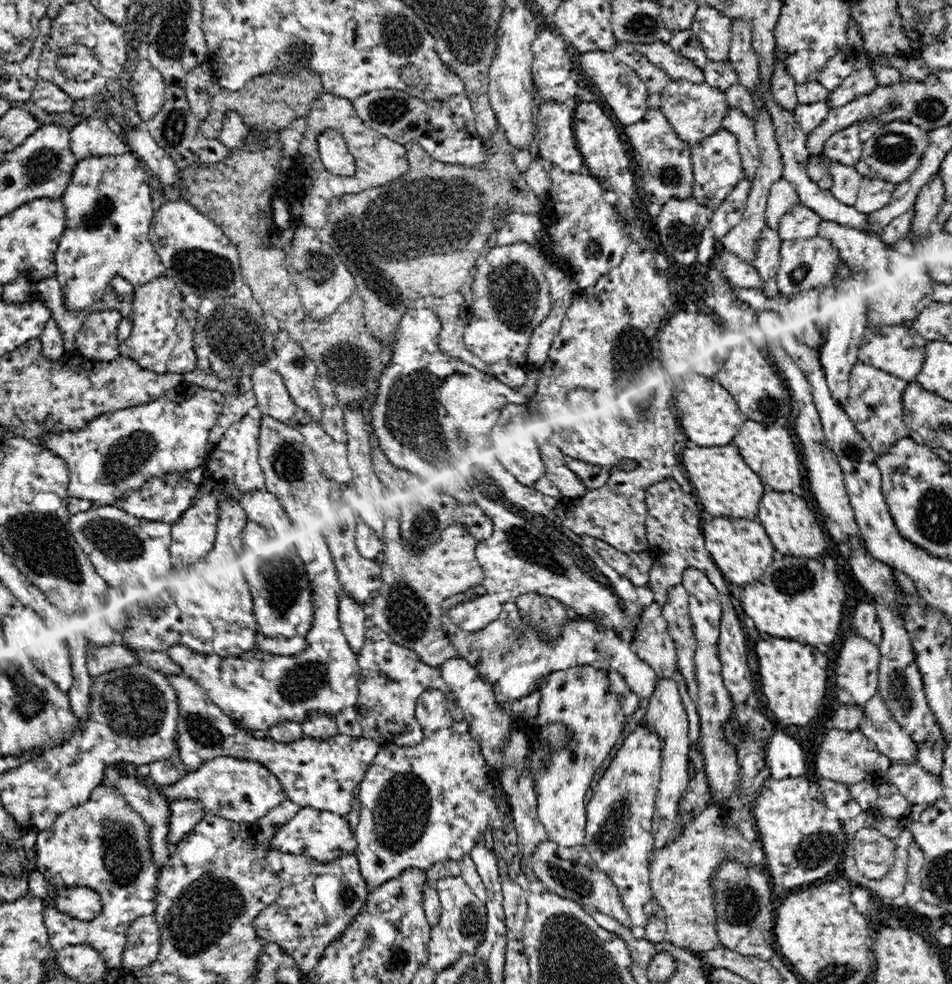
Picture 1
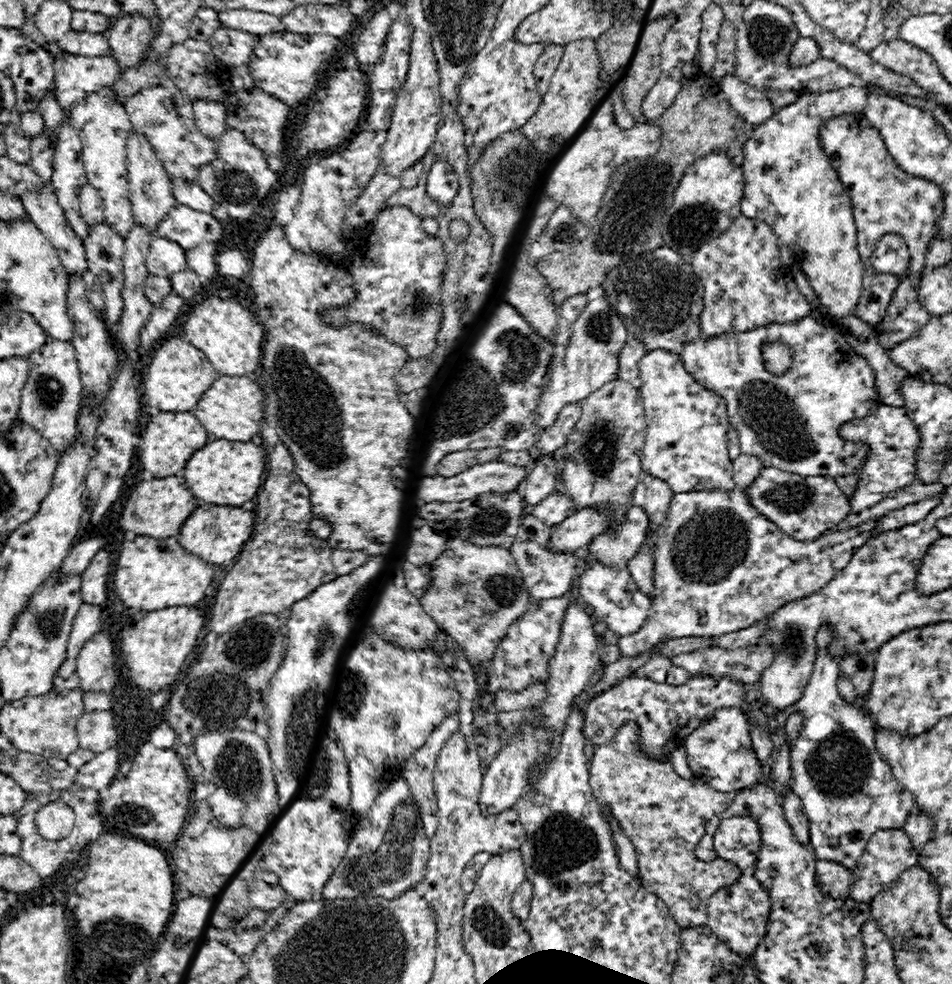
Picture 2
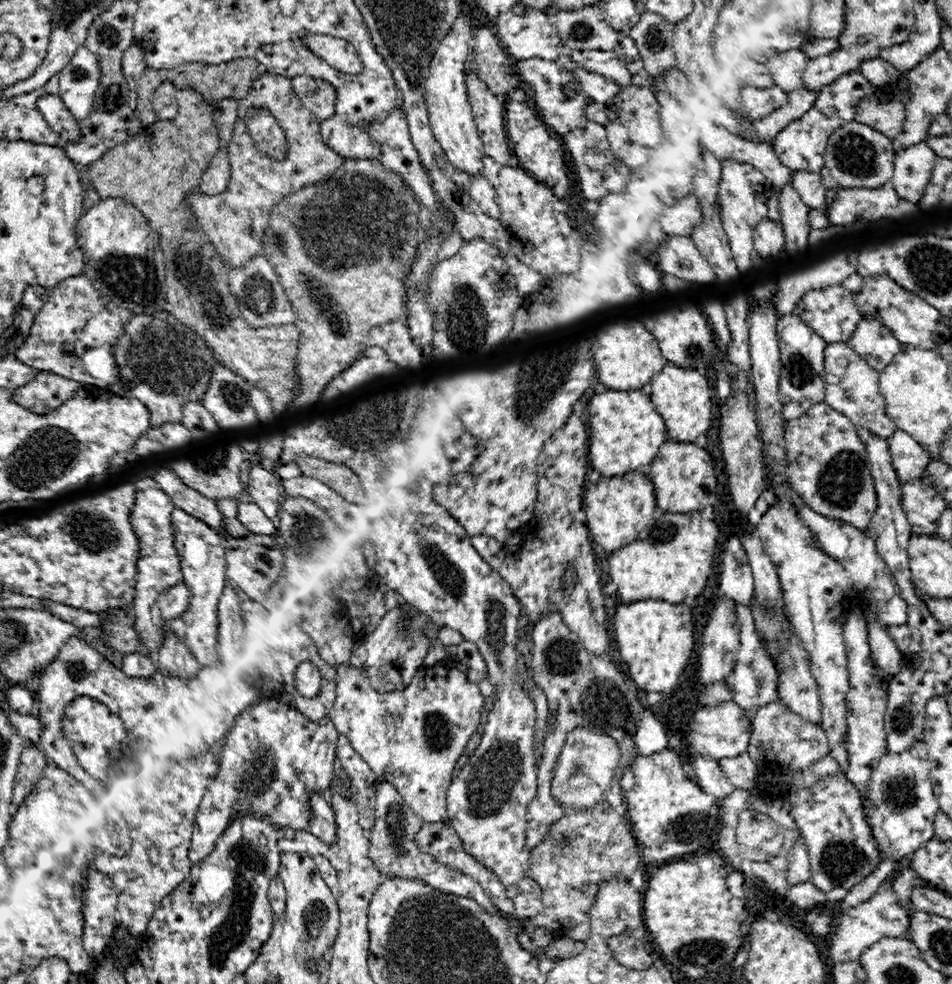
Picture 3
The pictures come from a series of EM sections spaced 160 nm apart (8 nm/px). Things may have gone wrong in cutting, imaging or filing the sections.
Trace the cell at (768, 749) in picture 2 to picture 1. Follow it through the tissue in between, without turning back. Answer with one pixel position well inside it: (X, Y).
(317, 773)

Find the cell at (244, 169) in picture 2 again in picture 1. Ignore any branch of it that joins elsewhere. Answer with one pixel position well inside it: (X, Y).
(682, 223)

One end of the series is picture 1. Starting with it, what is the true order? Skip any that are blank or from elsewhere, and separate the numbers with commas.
1, 3, 2

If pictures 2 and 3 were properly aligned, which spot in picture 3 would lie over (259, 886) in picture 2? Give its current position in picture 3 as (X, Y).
(529, 900)

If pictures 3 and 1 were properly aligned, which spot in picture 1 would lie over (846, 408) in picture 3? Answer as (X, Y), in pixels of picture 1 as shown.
(923, 449)

